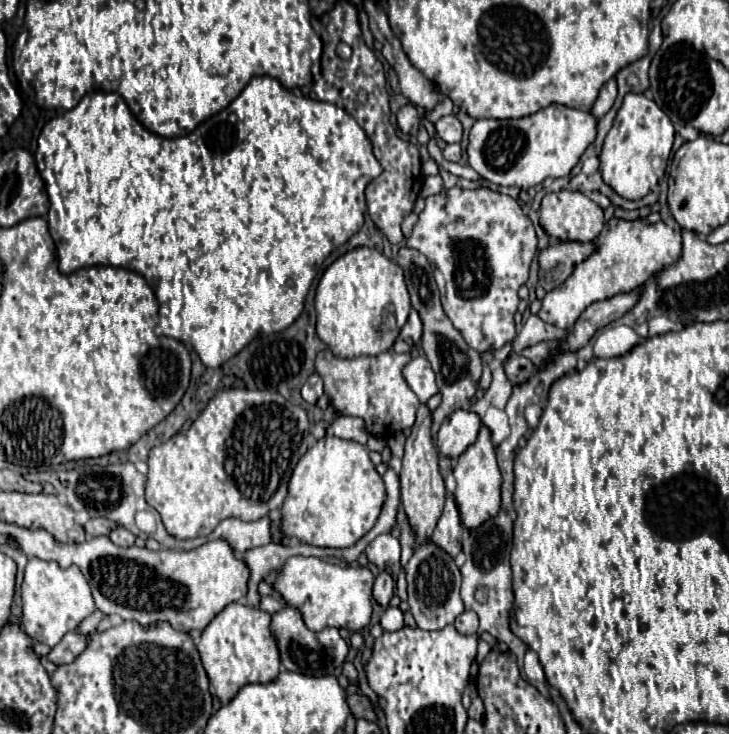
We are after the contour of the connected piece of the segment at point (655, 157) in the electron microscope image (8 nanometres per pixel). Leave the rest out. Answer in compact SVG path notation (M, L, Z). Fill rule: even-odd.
M629 92L613 120L613 128L605 136L605 144L599 154L603 182L627 200L639 200L647 196L651 188L665 176L675 135L669 116L653 100L647 100L643 94Z

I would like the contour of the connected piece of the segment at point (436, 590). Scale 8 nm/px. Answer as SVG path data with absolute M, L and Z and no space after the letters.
M431 540L415 548L411 560L405 566L405 576L407 576L407 594L409 594L407 602L421 630L441 630L453 624L457 616L465 610L463 600L459 596L459 588L461 588L459 568L455 560Z

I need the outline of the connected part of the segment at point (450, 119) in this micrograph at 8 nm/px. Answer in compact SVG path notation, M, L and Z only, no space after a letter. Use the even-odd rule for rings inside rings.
M453 114L439 118L439 120L435 122L435 128L437 128L437 134L439 134L447 144L451 144L451 142L461 142L461 140L463 140L463 126L461 126L461 122L459 122Z

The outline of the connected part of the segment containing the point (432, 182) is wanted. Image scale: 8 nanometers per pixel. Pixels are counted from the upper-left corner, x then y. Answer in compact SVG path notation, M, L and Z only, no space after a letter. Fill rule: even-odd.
M427 176L427 178L425 178L425 184L423 184L423 190L421 190L421 196L423 196L423 198L429 198L429 196L441 192L441 190L443 190L443 180L441 180L441 176Z

